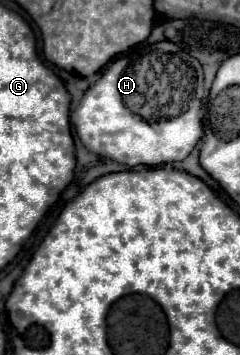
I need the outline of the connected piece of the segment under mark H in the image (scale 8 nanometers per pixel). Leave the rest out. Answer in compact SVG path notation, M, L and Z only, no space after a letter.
M166 40L158 44L140 44L130 54L110 62L110 72L102 72L100 80L86 90L80 106L70 114L70 122L76 128L80 142L90 152L102 158L110 158L126 166L138 164L160 166L166 162L184 160L198 144L202 136L202 120L200 120L202 90L204 90L202 66L194 56L190 56L188 52Z

